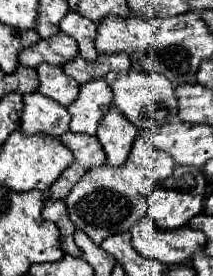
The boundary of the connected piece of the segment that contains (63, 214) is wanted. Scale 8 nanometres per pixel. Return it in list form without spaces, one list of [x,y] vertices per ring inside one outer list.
[[[47,199],[47,201],[45,201],[45,209],[43,209],[43,219],[53,221],[53,223],[59,227],[63,253],[69,253],[69,255],[73,255],[73,257],[81,257],[81,249],[79,249],[79,247],[75,245],[75,241],[73,241],[75,225],[69,221],[65,201],[63,201],[63,199],[59,199],[59,201]]]

